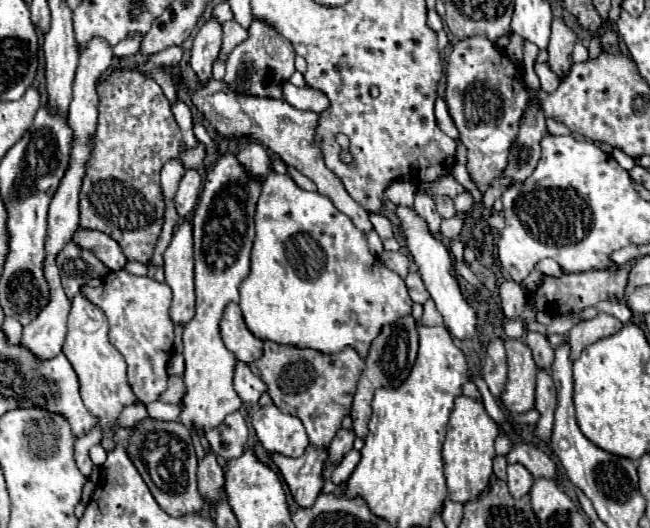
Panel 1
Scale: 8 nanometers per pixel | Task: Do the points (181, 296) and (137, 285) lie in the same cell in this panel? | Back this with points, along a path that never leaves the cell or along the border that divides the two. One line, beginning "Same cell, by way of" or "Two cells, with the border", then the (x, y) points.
Two cells, with the border (165, 282), (166, 284), (168, 284), (168, 286), (170, 286), (172, 291), (172, 305), (170, 308), (170, 314), (176, 326)

